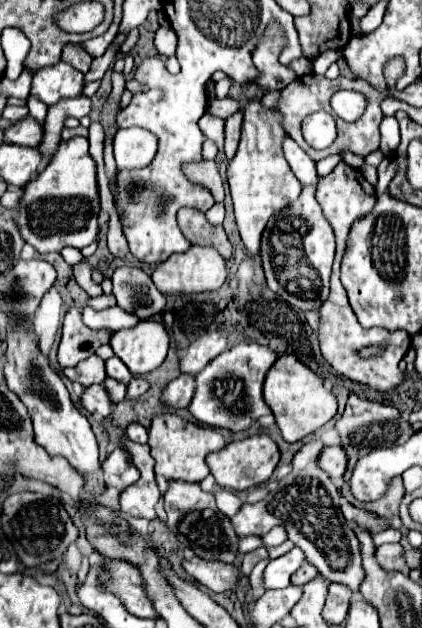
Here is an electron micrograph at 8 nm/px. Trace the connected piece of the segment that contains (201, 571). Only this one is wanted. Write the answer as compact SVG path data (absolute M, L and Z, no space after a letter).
M197 556L191 560L183 560L183 568L203 586L207 586L213 592L225 592L237 586L241 572L233 564L225 562L207 562Z

